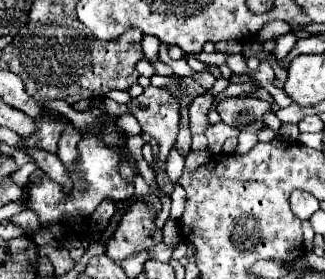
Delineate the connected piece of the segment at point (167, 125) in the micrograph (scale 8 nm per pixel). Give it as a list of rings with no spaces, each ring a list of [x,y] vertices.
[[[147,86],[143,94],[133,98],[127,106],[141,124],[141,130],[157,140],[159,152],[153,156],[153,162],[165,170],[169,152],[175,148],[179,132],[179,100],[171,94],[169,88]]]

